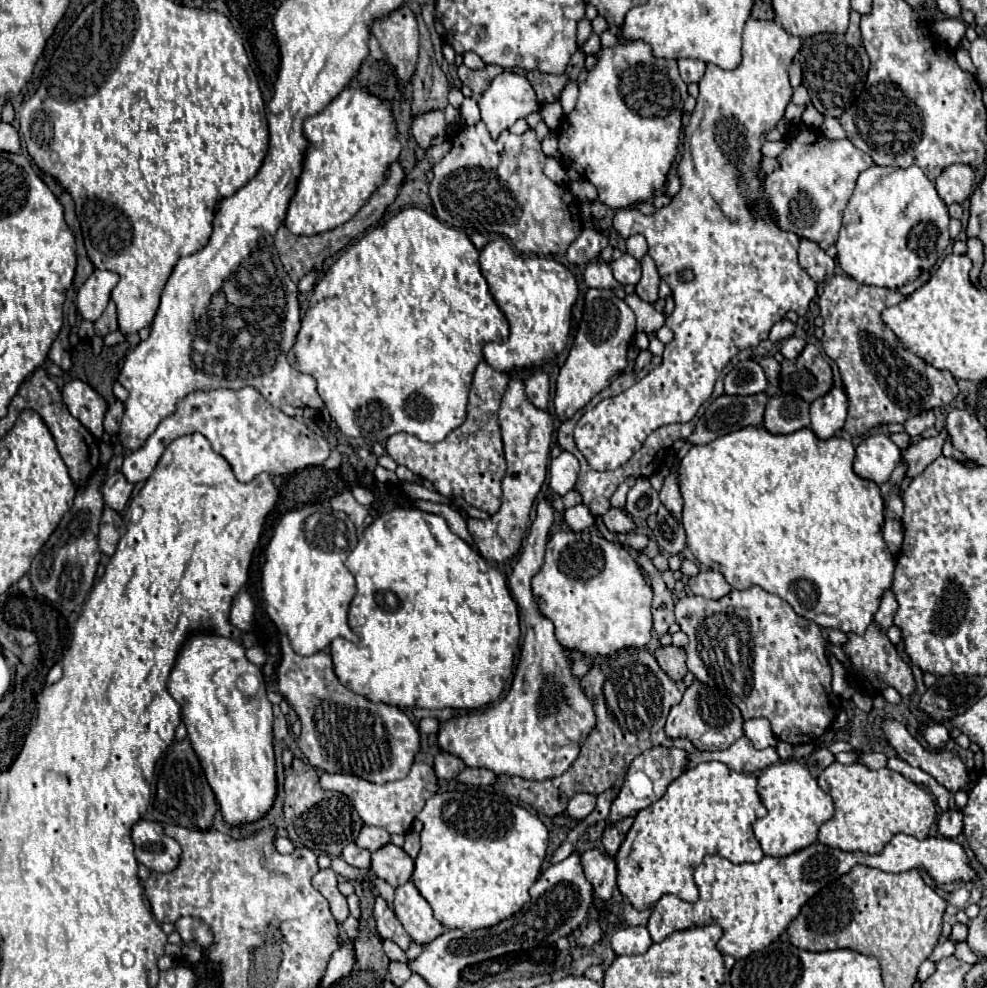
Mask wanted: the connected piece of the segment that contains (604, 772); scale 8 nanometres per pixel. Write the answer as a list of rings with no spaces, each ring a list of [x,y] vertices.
[[[644,647],[622,649],[614,657],[604,657],[600,661],[596,659],[594,667],[582,677],[582,687],[594,703],[596,727],[586,737],[580,757],[574,761],[574,765],[564,775],[548,781],[528,781],[520,777],[500,775],[494,783],[496,789],[504,791],[508,797],[514,797],[524,805],[530,805],[540,815],[554,817],[564,813],[570,797],[576,793],[602,793],[610,787],[622,787],[624,773],[628,771],[634,757],[654,745],[674,745],[662,729],[650,727],[654,723],[664,723],[664,719],[656,721],[654,717],[650,719],[650,715],[668,715],[670,707],[682,699],[682,693]]]

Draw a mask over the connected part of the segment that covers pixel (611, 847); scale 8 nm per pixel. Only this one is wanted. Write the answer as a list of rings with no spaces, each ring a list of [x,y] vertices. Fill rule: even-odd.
[[[616,823],[608,833],[606,833],[606,831],[602,833],[602,843],[604,843],[604,847],[606,847],[606,853],[608,853],[612,859],[616,857],[616,851],[618,851],[620,843],[624,841],[628,829],[630,829],[630,823],[622,823],[622,825]]]

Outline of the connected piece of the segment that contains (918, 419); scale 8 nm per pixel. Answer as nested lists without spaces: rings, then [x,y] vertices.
[[[924,411],[922,415],[916,415],[916,417],[910,417],[906,423],[904,423],[904,433],[908,433],[910,437],[918,437],[924,429],[928,427],[934,427],[934,413],[932,411]]]

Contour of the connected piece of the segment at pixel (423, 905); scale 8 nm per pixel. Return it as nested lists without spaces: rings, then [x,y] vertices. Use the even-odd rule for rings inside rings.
[[[412,881],[396,889],[394,911],[404,929],[408,931],[408,935],[412,937],[412,941],[430,943],[446,931],[444,925],[434,919],[428,901],[420,895]]]

